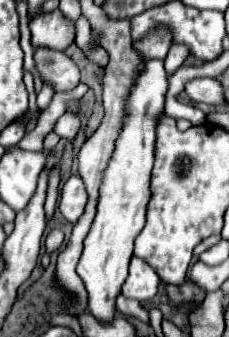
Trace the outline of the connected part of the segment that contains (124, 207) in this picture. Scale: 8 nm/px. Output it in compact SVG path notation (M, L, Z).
M162 59L144 61L132 77L132 87L128 89L124 101L122 131L114 143L114 153L108 161L108 167L102 171L96 217L88 237L84 239L84 253L76 269L88 291L90 313L102 321L110 321L114 317L116 311L114 299L128 277L134 241L140 235L142 225L146 223L146 211L152 197L150 173L154 167L156 129L160 117L164 115L166 93L168 93L168 73L164 69L164 61Z

